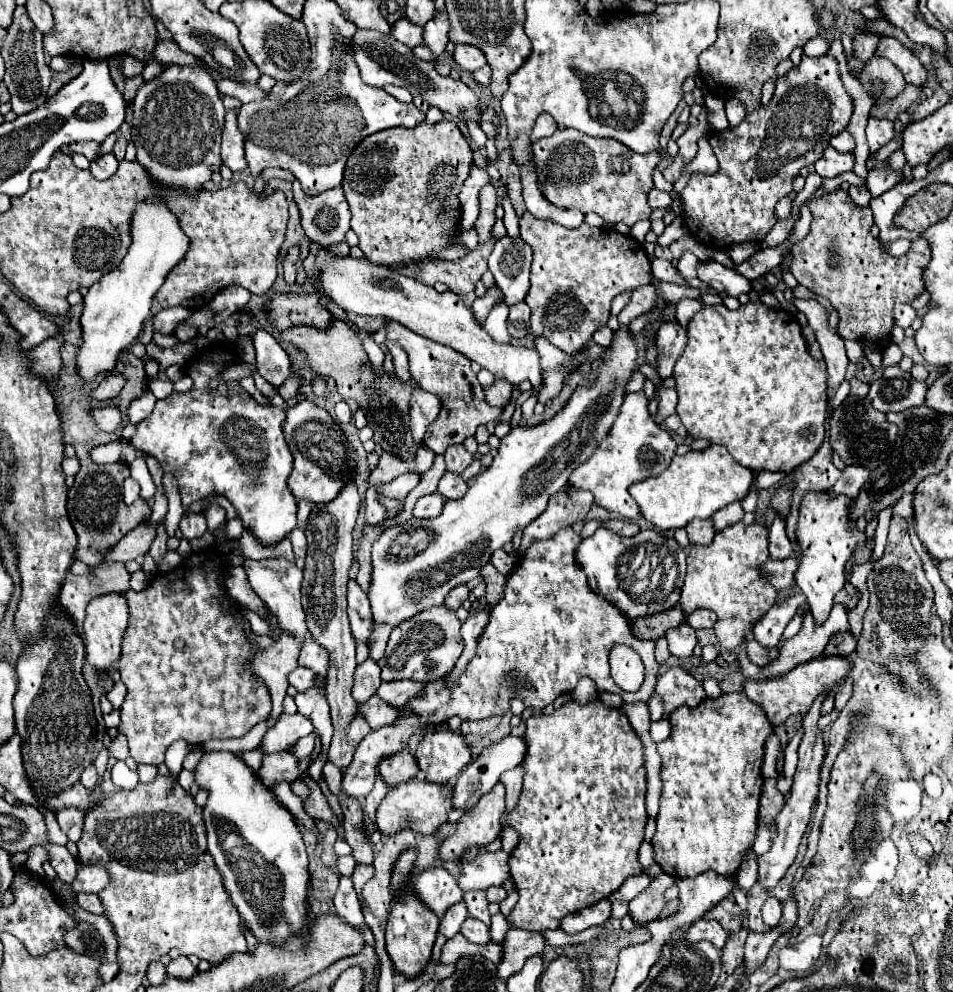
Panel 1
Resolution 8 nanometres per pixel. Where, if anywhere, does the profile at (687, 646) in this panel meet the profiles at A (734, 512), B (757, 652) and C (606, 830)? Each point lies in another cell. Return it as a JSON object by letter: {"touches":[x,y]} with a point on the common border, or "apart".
{"A":"apart","B":"apart","C":"apart"}

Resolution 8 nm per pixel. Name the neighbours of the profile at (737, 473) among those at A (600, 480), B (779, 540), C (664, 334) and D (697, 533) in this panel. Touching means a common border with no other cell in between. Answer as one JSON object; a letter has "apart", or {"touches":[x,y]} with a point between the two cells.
{"A":{"touches":[643,480]},"B":"apart","C":"apart","D":{"touches":[697,518]}}

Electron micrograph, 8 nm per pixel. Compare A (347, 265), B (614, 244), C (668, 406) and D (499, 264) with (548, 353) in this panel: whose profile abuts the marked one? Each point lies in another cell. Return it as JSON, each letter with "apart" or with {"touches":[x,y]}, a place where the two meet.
{"A":{"touches":[540,368]},"B":{"touches":[553,345]},"C":"apart","D":"apart"}

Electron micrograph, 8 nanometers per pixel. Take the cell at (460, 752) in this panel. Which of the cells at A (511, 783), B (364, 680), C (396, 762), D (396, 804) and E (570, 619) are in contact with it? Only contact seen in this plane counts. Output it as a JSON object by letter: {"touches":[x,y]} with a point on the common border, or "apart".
{"A":"apart","B":"apart","C":{"touches":[417,761]},"D":{"touches":[435,782]},"E":{"touches":[429,730]}}

